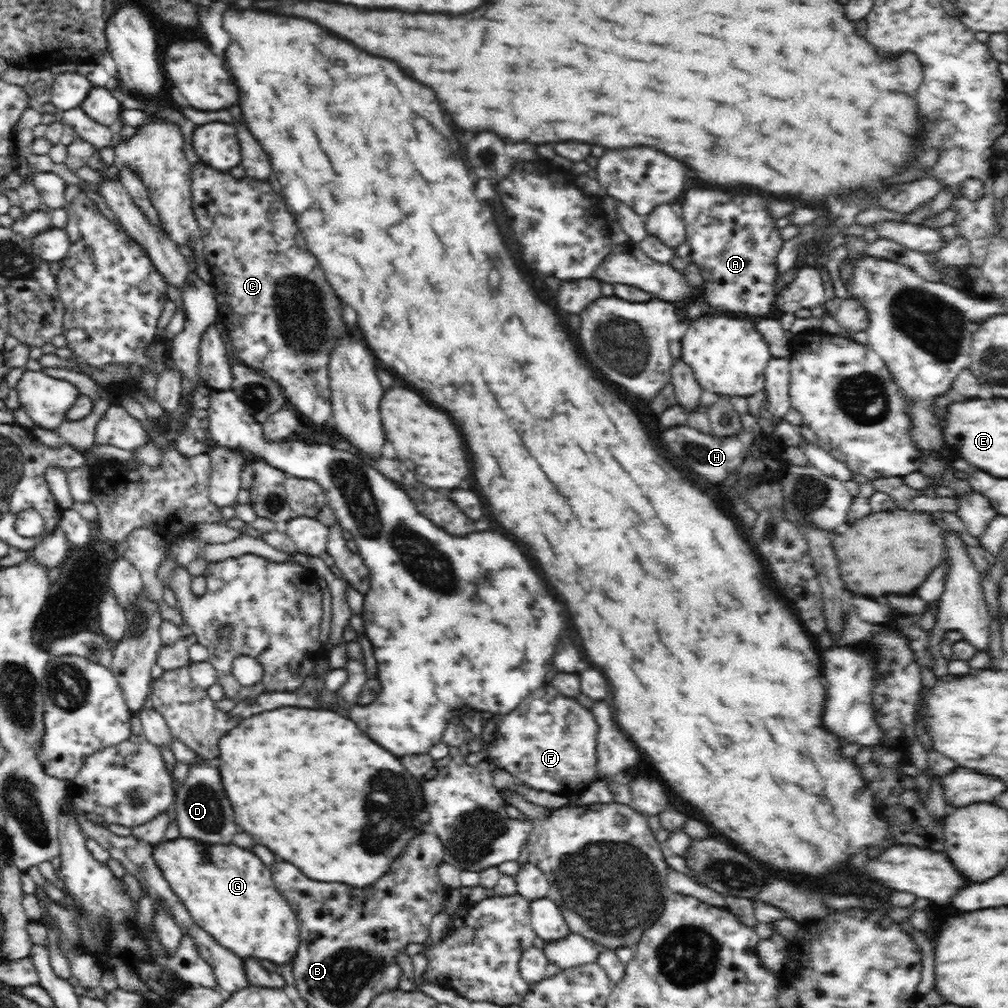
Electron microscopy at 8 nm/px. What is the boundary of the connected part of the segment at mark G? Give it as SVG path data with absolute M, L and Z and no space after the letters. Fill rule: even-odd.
M181 835L173 841L162 841L154 848L152 857L162 869L165 880L172 891L180 897L184 907L192 915L194 922L222 946L229 948L242 959L248 956L268 959L281 965L294 958L299 946L298 919L289 902L279 894L272 882L272 872L262 864L262 860L238 846L204 846L194 838Z

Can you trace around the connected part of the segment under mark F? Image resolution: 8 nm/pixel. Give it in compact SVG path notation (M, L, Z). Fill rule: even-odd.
M545 684L540 689L534 691L530 696L527 696L518 706L510 711L510 714L501 715L496 717L496 728L494 731L494 739L491 741L492 746L490 746L489 750L486 750L487 756L486 759L488 761L492 761L498 769L502 769L512 776L520 779L524 785L530 787L534 790L546 790L546 792L552 792L552 794L560 794L560 796L574 796L579 793L584 792L586 788L592 783L598 780L597 777L597 760L598 756L596 754L596 742L597 742L597 734L598 734L598 725L593 715L593 712L586 707L582 706L581 703L576 702L574 698L566 698L566 696L560 696L560 694L556 694L556 690L554 688L550 688L548 684Z

